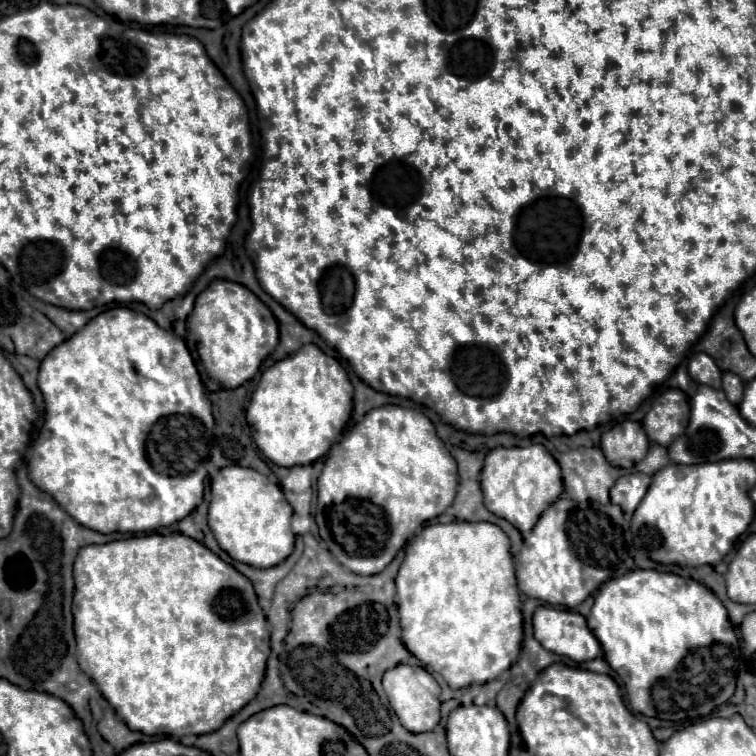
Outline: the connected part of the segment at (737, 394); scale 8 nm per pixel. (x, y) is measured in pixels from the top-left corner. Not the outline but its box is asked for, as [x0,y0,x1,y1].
[723,372,743,404]

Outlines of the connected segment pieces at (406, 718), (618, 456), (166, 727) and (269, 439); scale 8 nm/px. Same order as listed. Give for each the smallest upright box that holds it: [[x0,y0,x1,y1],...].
[[383,664,439,732],[601,420,649,468],[72,532,270,738],[247,344,353,468]]

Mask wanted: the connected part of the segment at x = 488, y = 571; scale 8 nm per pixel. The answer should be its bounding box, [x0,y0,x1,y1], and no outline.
[397,522,523,688]

